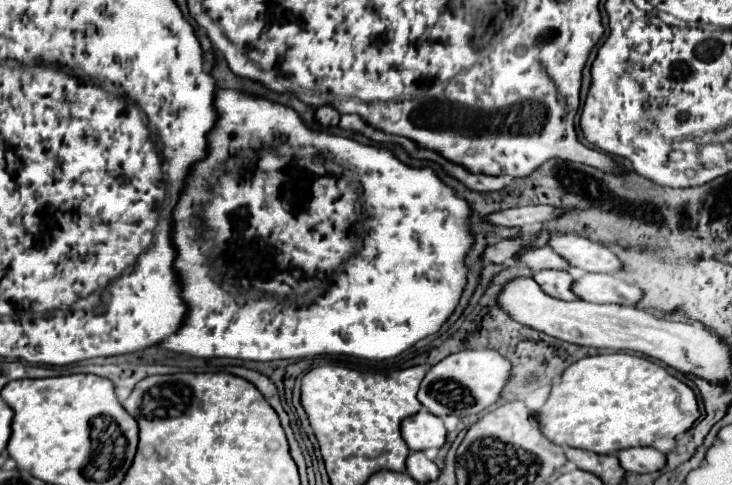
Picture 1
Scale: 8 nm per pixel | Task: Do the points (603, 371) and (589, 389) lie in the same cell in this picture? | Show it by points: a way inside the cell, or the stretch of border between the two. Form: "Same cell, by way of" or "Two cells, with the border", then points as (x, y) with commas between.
Same cell, by way of (595, 380)

